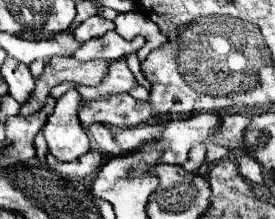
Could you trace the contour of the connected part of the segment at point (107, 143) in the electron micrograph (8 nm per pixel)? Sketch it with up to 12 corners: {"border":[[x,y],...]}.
{"border":[[106,125],[88,127],[94,143],[102,151],[114,155],[114,135]]}

